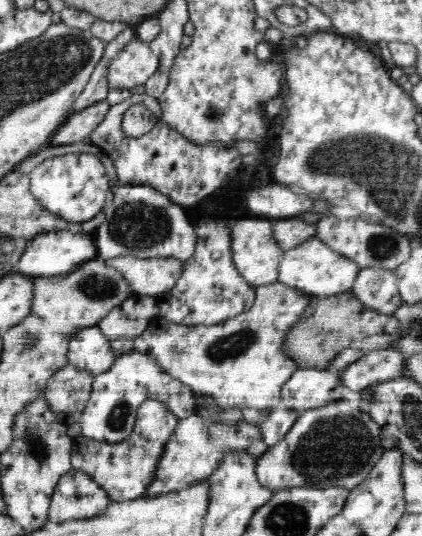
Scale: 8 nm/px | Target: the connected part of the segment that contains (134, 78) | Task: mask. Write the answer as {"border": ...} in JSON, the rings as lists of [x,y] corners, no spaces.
{"border":[[[138,38],[122,46],[108,64],[108,88],[129,88],[142,86],[160,68],[160,59],[152,52],[148,43]]]}

